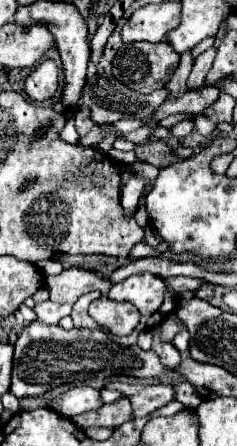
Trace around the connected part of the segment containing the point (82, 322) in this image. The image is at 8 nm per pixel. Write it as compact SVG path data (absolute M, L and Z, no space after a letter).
M90 291L86 295L82 295L76 303L74 303L74 309L72 309L72 321L74 321L74 327L86 327L86 329L98 329L100 325L88 315L88 305L100 297L100 291Z

